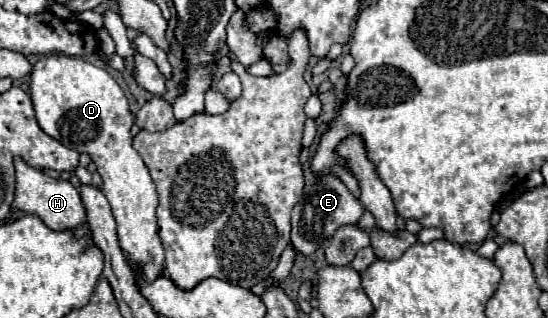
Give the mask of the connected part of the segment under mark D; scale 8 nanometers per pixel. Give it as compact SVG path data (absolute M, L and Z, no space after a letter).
M47 54L33 64L29 90L41 130L63 146L89 154L97 164L97 172L103 178L101 192L111 204L121 250L135 272L147 282L155 282L165 270L165 252L155 220L157 192L143 158L131 146L129 130L133 116L121 86L105 68L85 62L83 58Z

